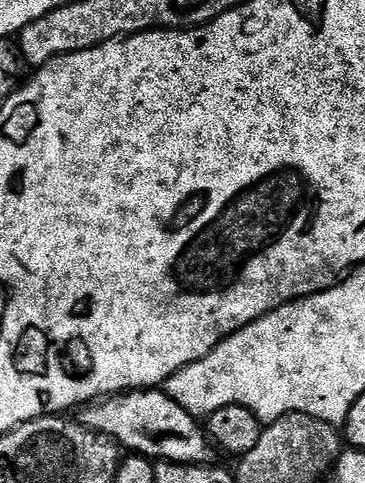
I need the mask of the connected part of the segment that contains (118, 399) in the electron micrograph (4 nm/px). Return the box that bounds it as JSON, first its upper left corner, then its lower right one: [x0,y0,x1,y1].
[78,390,214,465]

